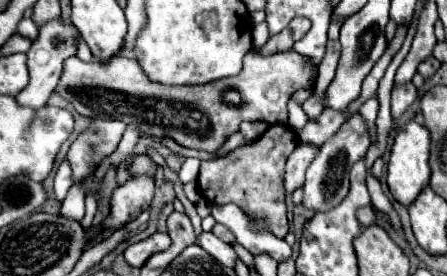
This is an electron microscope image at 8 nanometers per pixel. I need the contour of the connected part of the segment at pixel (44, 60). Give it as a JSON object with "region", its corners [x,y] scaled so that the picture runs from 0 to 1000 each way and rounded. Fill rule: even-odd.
{"region":[[[125,65],[107,87],[98,87],[98,101],[89,101],[81,145],[72,152],[67,181],[58,188],[63,254],[67,254],[67,304],[36,348],[36,362],[49,384],[89,391],[107,370],[107,355],[125,326],[125,304],[134,297],[134,254],[143,254],[143,217],[166,203],[174,181],[174,138],[179,138],[174,109],[161,87],[148,87],[139,65]]]}

